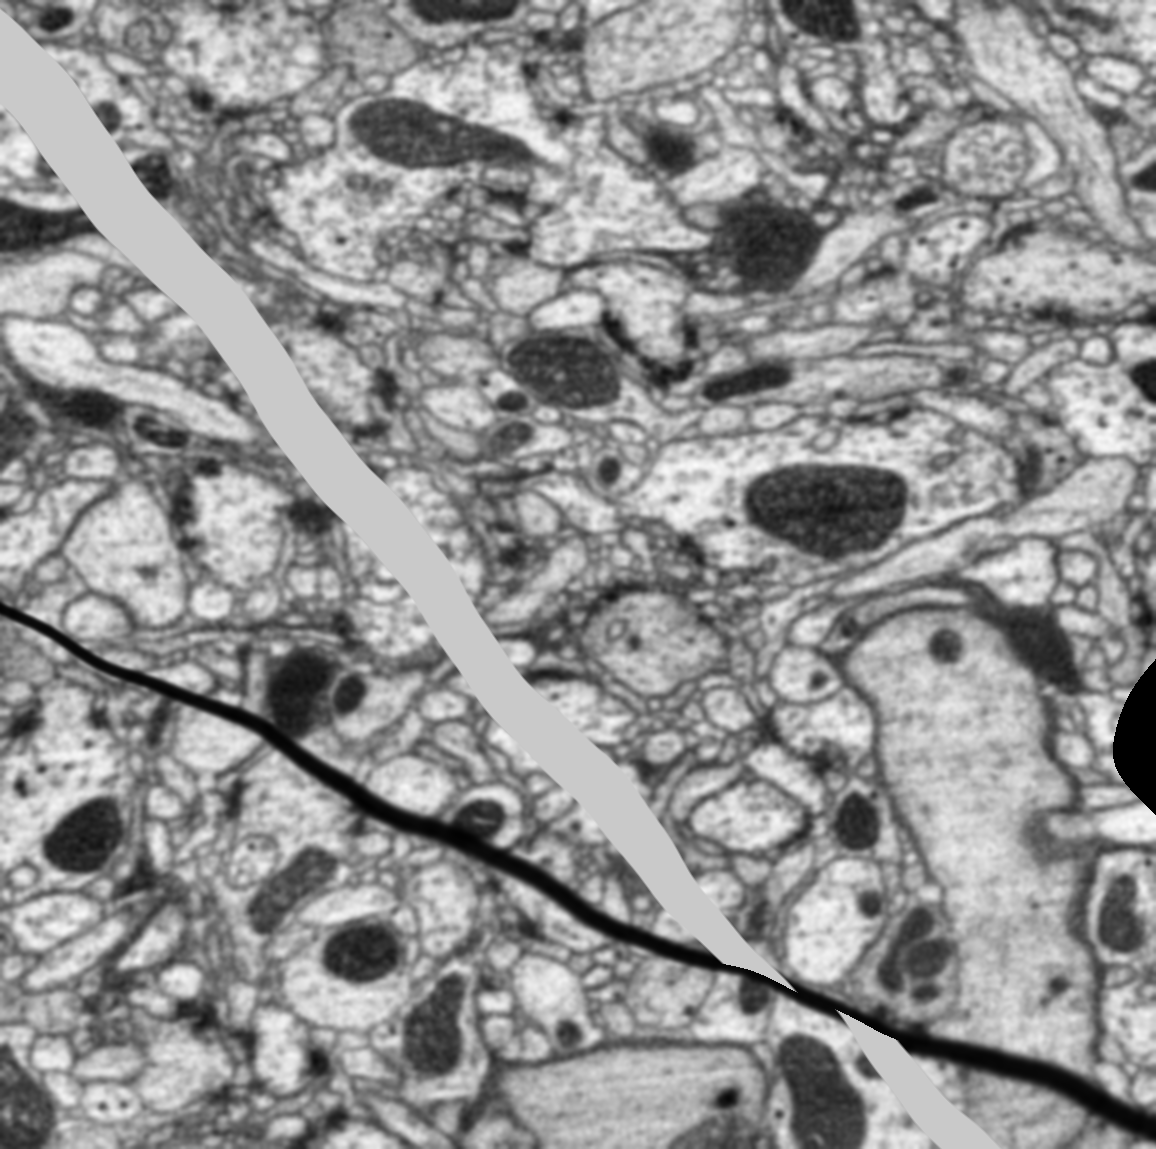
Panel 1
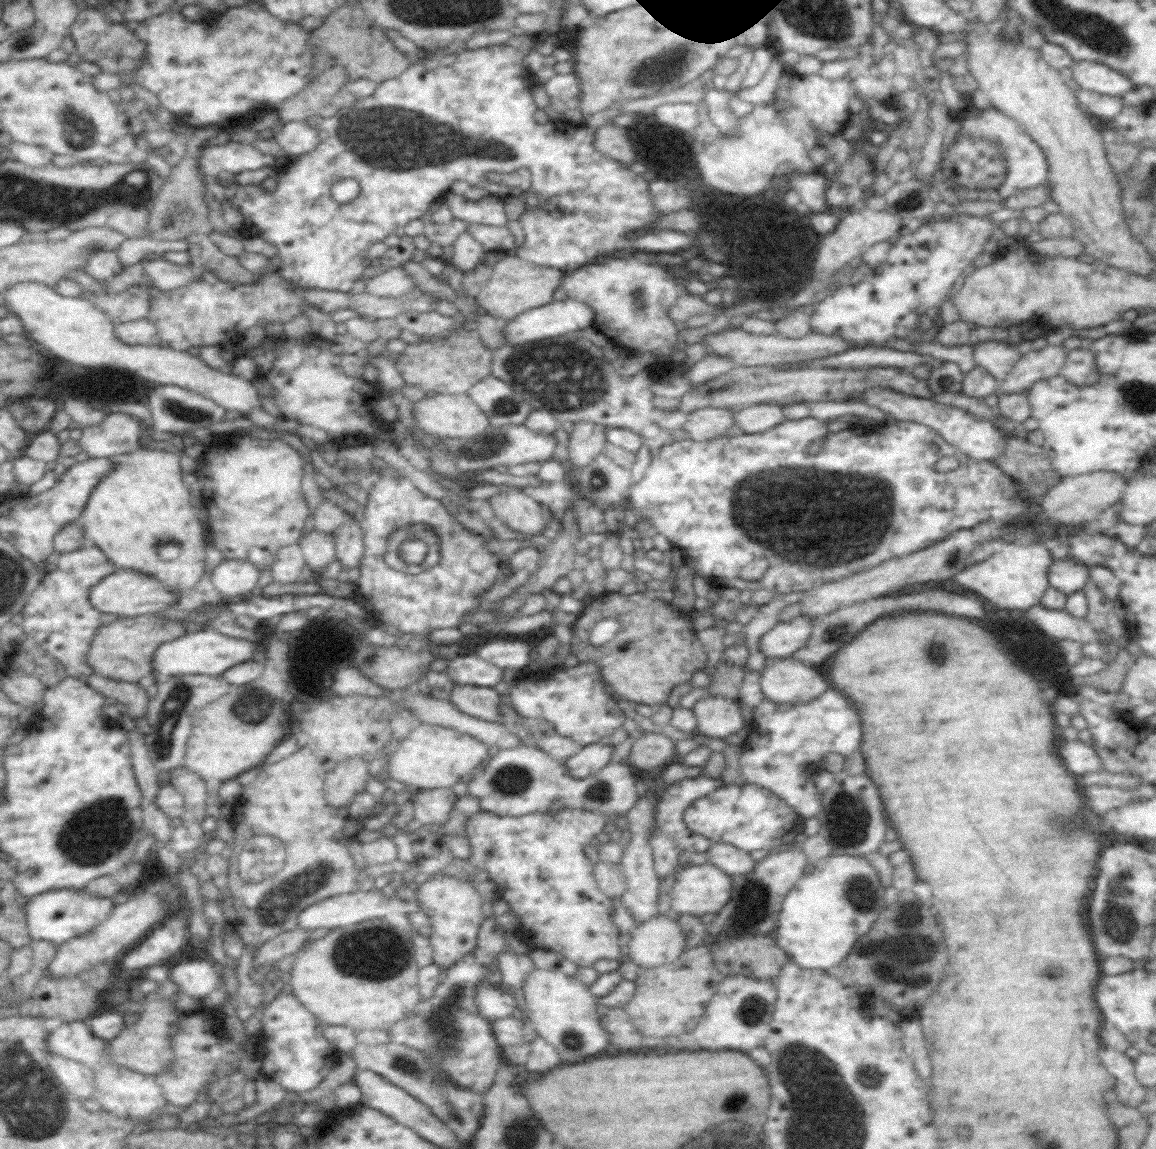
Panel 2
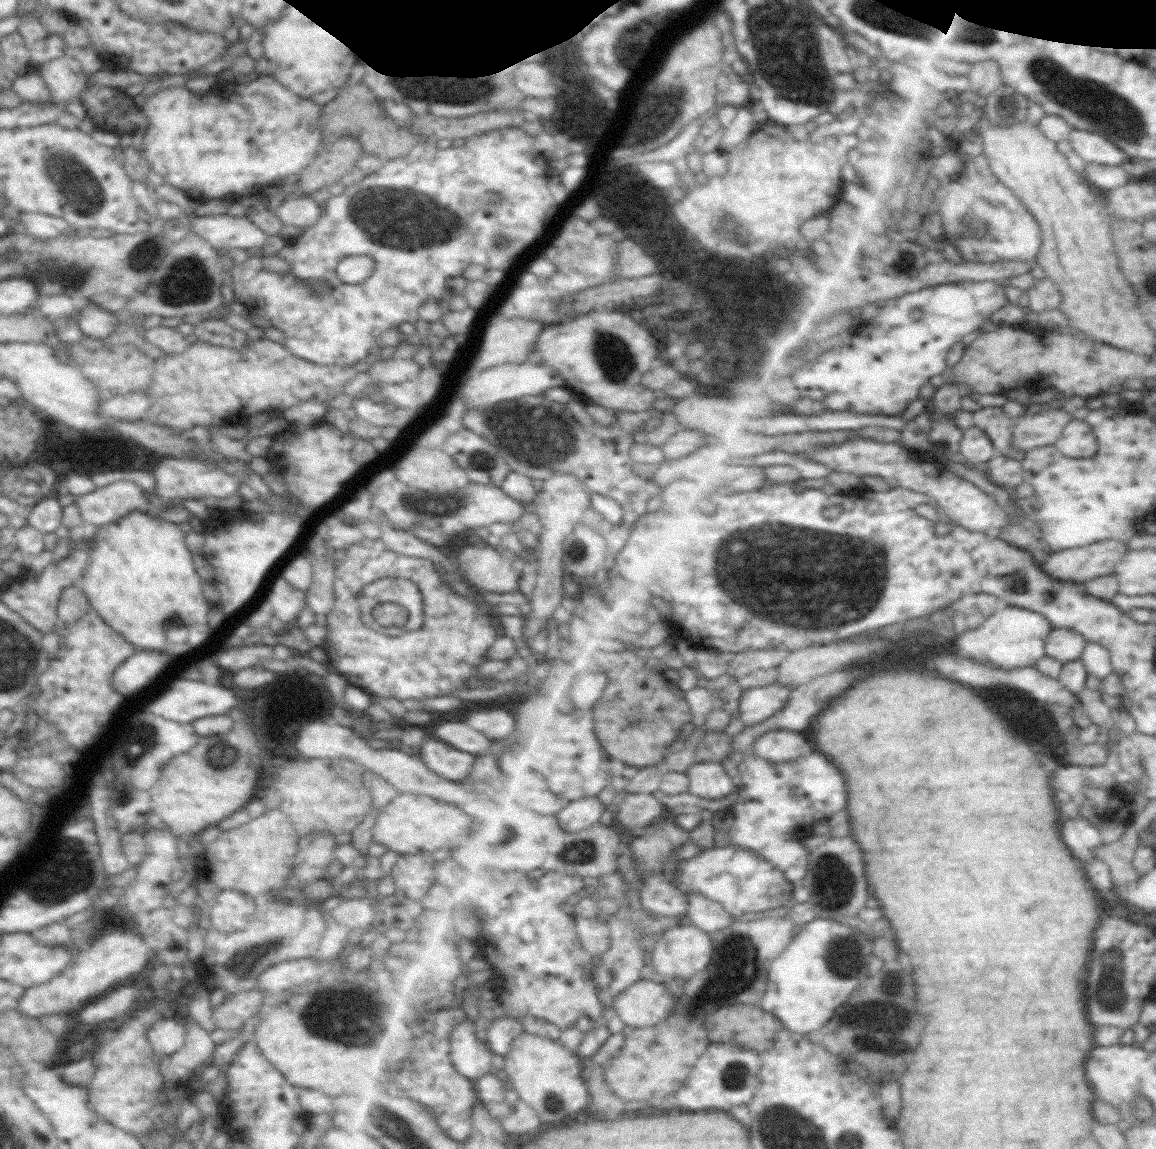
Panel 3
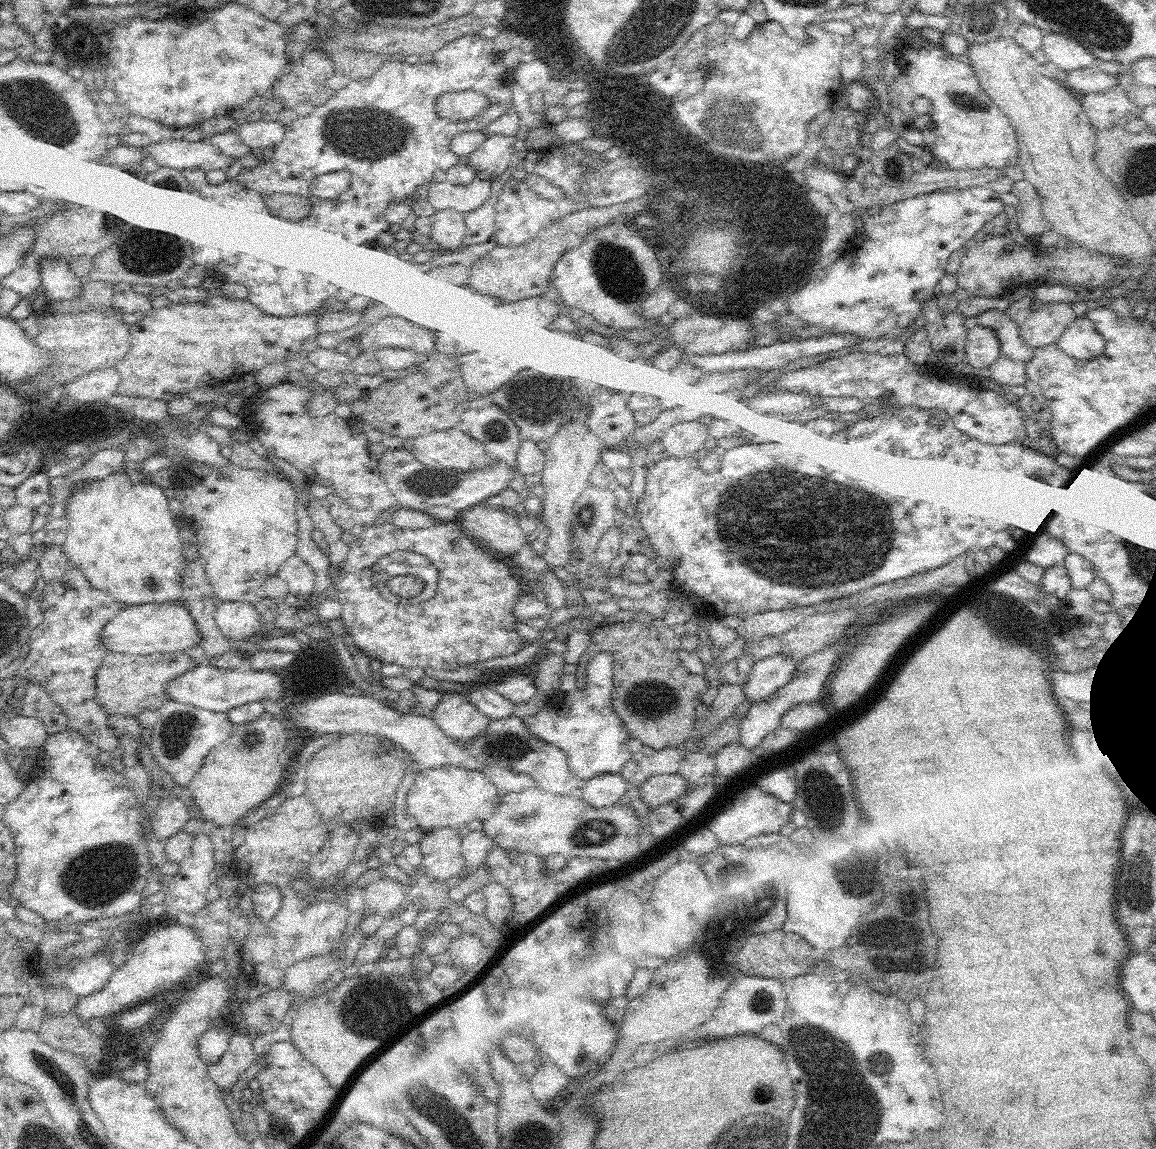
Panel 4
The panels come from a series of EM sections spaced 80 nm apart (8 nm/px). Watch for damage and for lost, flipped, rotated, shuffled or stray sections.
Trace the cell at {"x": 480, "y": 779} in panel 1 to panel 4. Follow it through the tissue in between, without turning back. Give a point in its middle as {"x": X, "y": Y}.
{"x": 456, "y": 714}

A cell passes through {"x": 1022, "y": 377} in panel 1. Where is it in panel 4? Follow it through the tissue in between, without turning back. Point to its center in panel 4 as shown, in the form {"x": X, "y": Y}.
{"x": 1045, "y": 327}

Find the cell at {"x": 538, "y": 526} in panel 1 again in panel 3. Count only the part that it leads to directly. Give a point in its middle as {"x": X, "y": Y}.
{"x": 486, "y": 569}

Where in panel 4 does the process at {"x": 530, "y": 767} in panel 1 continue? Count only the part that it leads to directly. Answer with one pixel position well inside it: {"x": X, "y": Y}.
{"x": 585, "y": 726}

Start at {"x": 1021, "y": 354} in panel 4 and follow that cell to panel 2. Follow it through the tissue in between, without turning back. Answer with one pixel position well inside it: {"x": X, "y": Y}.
{"x": 999, "y": 359}

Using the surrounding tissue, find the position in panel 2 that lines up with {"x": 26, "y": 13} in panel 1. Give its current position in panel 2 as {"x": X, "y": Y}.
{"x": 2, "y": 32}

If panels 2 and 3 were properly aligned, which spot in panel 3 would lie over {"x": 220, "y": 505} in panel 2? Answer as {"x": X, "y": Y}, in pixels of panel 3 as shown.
{"x": 228, "y": 586}

